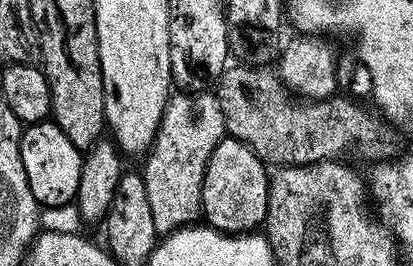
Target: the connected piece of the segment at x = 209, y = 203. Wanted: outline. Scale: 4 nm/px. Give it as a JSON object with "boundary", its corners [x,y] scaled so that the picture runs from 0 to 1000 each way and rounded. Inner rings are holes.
{"boundary":[[[545,511],[511,571],[492,658],[487,801],[501,846],[552,883],[593,883],[646,831],[654,647],[600,541]]]}

